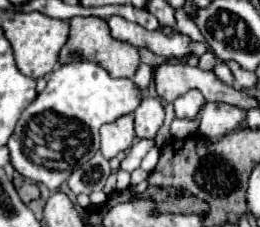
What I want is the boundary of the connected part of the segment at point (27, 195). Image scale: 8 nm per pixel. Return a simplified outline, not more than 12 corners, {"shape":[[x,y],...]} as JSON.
{"shape":[[22,182],[18,188],[24,204],[40,198],[34,182]]}

